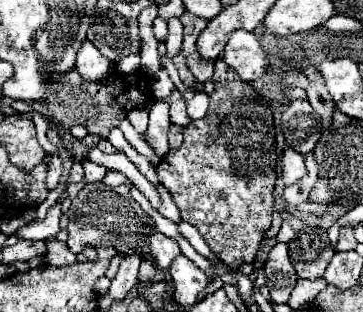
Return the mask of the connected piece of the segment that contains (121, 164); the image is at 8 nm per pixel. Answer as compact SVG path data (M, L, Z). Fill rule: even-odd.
M94 145L94 147L90 147L88 157L90 157L90 161L94 161L94 163L98 163L98 165L104 165L106 169L114 169L114 171L124 173L124 175L144 193L144 197L150 201L150 205L156 210L159 208L160 197L158 193L156 193L154 185L138 171L138 167L136 167L124 153L110 153L110 155L106 155L106 153L102 153L102 151Z

